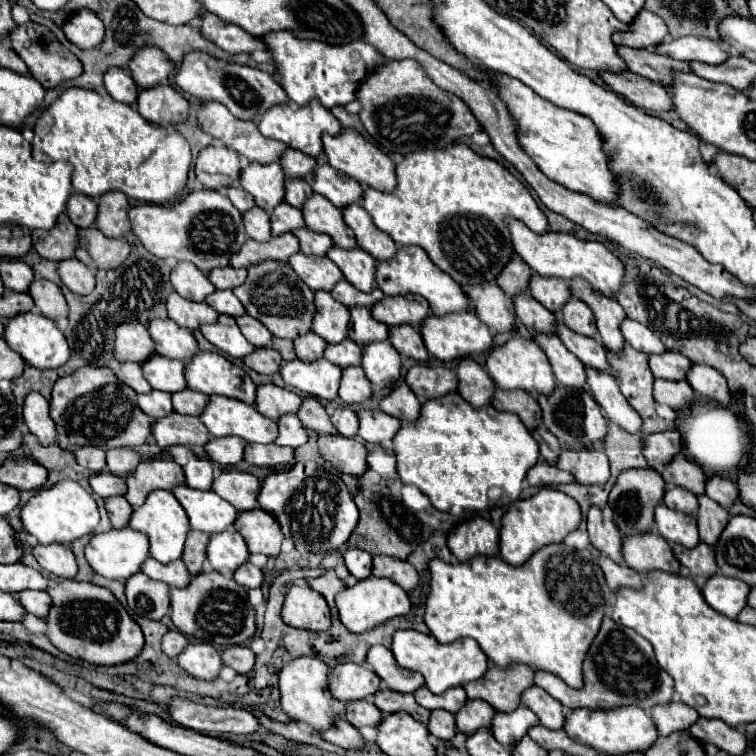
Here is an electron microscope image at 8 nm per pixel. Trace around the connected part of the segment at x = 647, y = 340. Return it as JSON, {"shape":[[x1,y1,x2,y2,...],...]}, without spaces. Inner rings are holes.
{"shape":[[624,319,622,335,636,351,644,351,648,355,662,355,662,353,666,353,666,347,658,339,658,335,654,331,650,331,646,325,638,323,638,321]]}

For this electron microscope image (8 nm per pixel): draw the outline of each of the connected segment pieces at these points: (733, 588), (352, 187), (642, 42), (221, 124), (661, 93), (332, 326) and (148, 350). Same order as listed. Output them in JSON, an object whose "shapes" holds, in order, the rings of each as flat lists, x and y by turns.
{"shapes":[[[720,573,710,577,702,589,706,603,730,619,736,619,748,605,748,593,750,587,746,587,746,583,742,583,740,579,724,577]],[[320,163,314,179,312,189,324,195,330,203,334,203,338,209,346,209,350,205,360,203,364,189,354,179,342,175,340,171,332,169,328,163]],[[642,9,630,23,628,31,616,31,612,35,612,39,616,45,650,49,650,47,662,43,666,39,666,35,668,35,666,23,662,23,662,19,658,15]],[[210,101,210,103,204,103,202,109,198,111,198,121,200,121,200,127,214,135,216,139,220,139,226,147,234,149,238,155,246,157,248,161,256,161,256,163,274,163,274,161,280,161,280,157,284,155,284,151,288,149,286,143,280,143,280,141,274,141,274,139,266,139,260,131,258,131,258,125,252,123,252,121,242,121,242,119,236,119,222,103,216,103,216,101]],[[598,71,598,75,602,77,602,81,618,95,622,95,624,99,628,99,630,103,644,107,644,109,652,109,652,111,670,111,672,109,672,101,668,91,664,89,664,85,654,83,646,77,640,77,632,71]],[[316,293,316,315,312,319,312,331,318,333,326,343,342,343,342,339,348,337,348,323,350,323,350,309,336,299,332,299,330,293]],[[138,321,118,325,114,355,120,363,132,361,138,365,142,365,144,361,154,357,156,355,154,341,152,341,148,329]]]}

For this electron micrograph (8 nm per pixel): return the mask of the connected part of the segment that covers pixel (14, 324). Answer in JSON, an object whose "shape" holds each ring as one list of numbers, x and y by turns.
{"shape":[[22,313,10,319,4,329,4,339,18,355,22,355,22,359,28,365,36,369,58,369,70,359,70,347,66,337,62,335,62,331,54,321,46,319,40,313]]}

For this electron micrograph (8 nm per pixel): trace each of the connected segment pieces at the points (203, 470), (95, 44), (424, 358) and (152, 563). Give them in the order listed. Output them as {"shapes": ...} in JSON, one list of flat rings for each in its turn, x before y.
{"shapes":[[[170,447,168,449,172,459,182,465,184,475,186,475,186,485,190,483,192,489,200,491,210,491,214,483,214,469,212,463,206,459,196,457,188,447]],[[82,9,66,21,64,33,66,33,68,41,74,43,76,47,80,47,84,51,92,51,92,49,98,49,102,45,104,23,92,11]],[[392,327,390,329,390,343,400,355,416,359,418,363,428,363,430,355,422,341,422,335,416,327]],[[146,559,146,563,142,565,142,573,146,573,150,579,154,581,162,581,170,587,188,587,192,575,186,571,186,565,182,563,182,559,174,561,174,563,158,563,156,559]]]}

